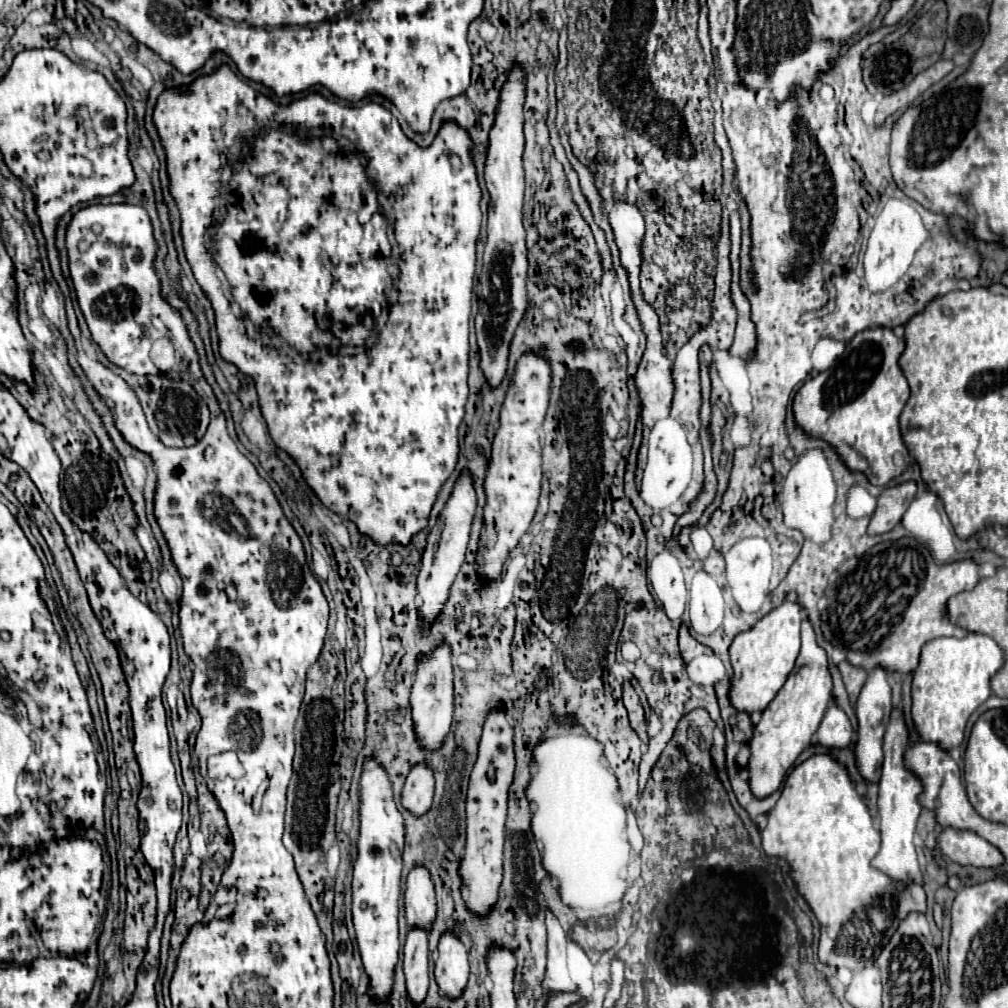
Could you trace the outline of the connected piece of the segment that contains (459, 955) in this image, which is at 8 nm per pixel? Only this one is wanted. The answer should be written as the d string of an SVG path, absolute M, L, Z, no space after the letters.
M453 933L441 935L437 951L439 957L435 959L435 981L439 985L439 991L447 999L457 999L467 987L469 977L467 951Z

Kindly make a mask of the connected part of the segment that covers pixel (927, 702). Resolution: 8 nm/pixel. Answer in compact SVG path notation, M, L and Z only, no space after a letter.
M969 633L963 639L933 639L931 643L923 645L923 655L919 655L919 667L913 673L911 683L911 719L919 733L919 739L925 743L939 743L943 751L951 751L963 741L965 725L969 715L989 699L991 685L989 679L1003 667L1003 651L1001 647L989 637L981 633Z

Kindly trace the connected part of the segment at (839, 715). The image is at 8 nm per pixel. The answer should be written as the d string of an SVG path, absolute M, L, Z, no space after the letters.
M831 703L817 729L819 745L827 749L845 749L851 743L851 739L853 739L853 727L847 715L835 703Z

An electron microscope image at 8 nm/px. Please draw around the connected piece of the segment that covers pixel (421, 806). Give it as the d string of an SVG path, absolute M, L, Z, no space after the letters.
M415 765L405 781L405 787L401 791L401 803L403 807L413 813L415 817L425 815L431 809L433 803L433 773L425 765Z

